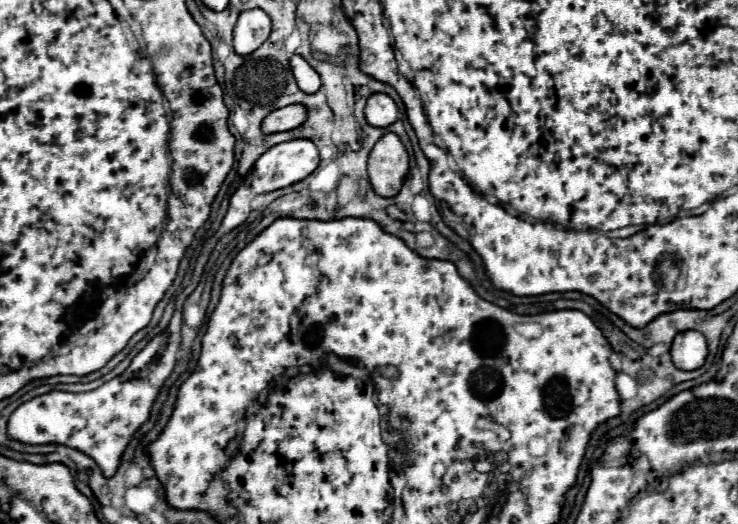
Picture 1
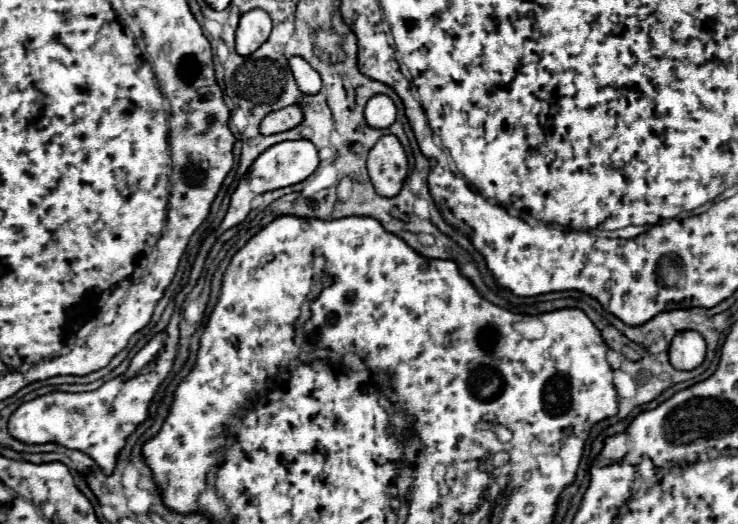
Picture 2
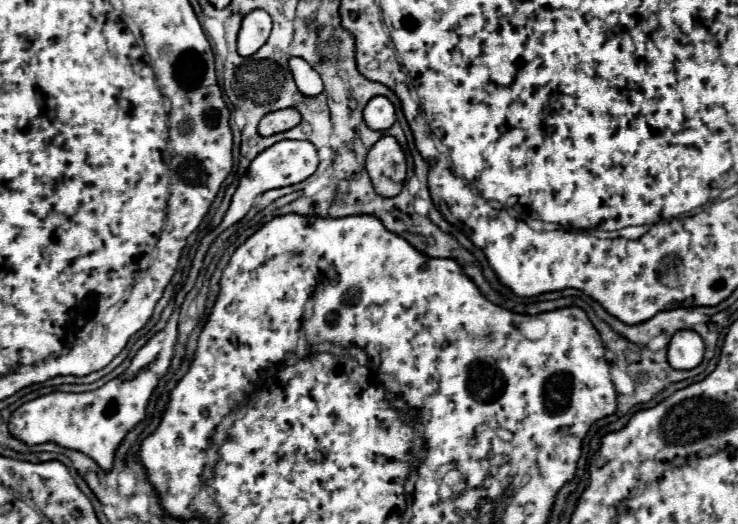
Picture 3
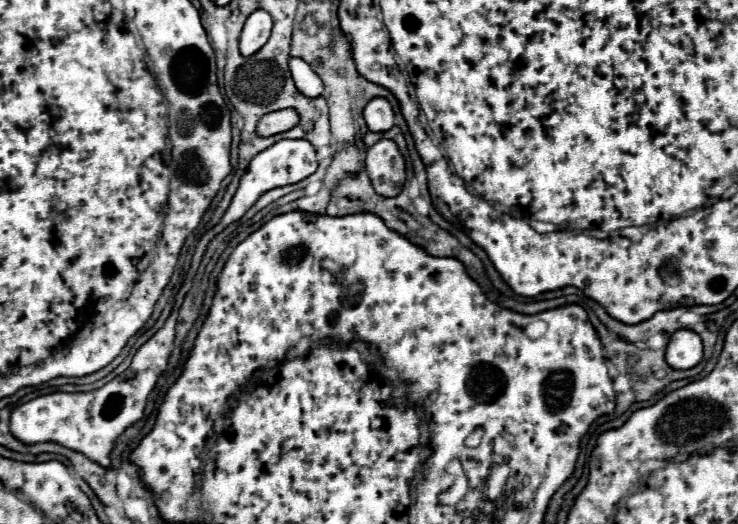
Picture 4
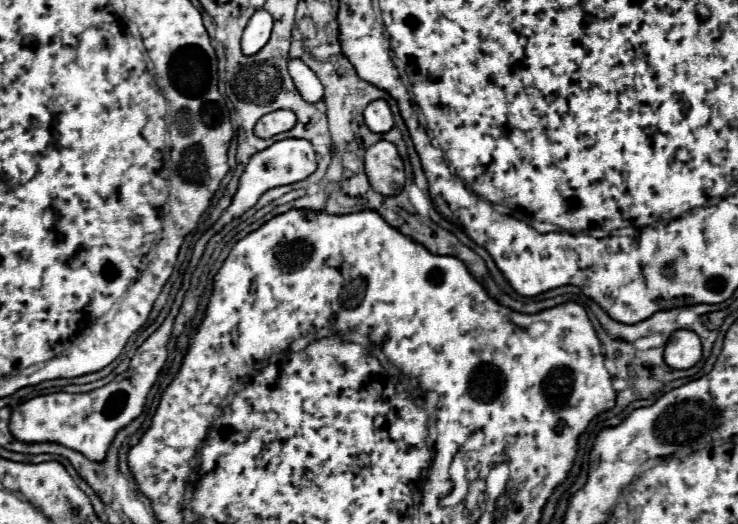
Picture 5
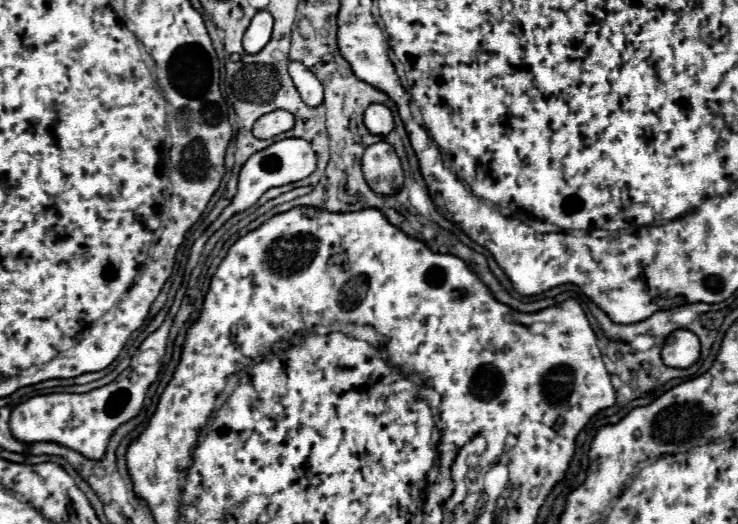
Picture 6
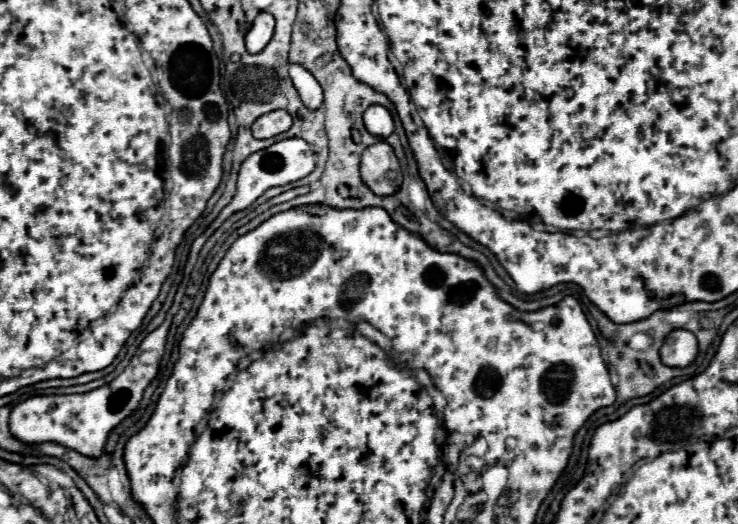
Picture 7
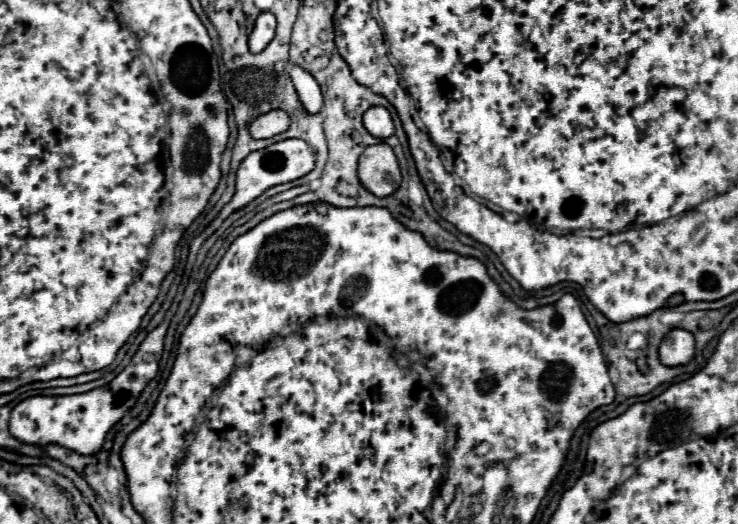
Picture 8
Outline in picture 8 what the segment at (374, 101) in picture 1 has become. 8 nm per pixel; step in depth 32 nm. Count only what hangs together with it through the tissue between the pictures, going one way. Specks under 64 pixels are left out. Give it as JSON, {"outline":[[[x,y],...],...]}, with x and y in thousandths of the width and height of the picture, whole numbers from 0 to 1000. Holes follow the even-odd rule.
{"outline":[[[507,202],[493,214],[493,240],[507,263],[515,263],[515,267],[523,267],[526,260],[534,256],[534,237],[528,225],[528,214],[518,202]]]}

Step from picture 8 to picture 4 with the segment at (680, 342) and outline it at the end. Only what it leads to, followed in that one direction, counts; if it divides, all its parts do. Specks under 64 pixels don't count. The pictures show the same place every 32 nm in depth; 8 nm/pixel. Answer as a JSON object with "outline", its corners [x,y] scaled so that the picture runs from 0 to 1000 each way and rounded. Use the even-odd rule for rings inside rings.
{"outline":[[[919,630],[902,660],[902,691],[916,706],[932,706],[951,687],[951,649],[938,630]]]}

